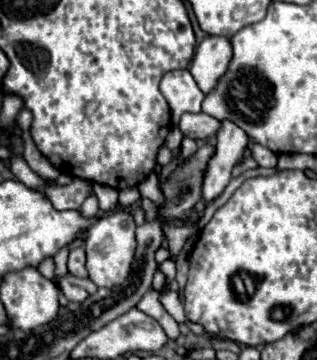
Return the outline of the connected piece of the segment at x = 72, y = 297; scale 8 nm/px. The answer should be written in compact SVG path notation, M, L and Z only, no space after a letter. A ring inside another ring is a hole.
M66 274L64 278L60 278L58 284L60 284L62 292L66 294L66 298L70 302L78 302L78 304L82 304L88 296L92 296L98 290L98 286L90 278L76 278L72 274Z

